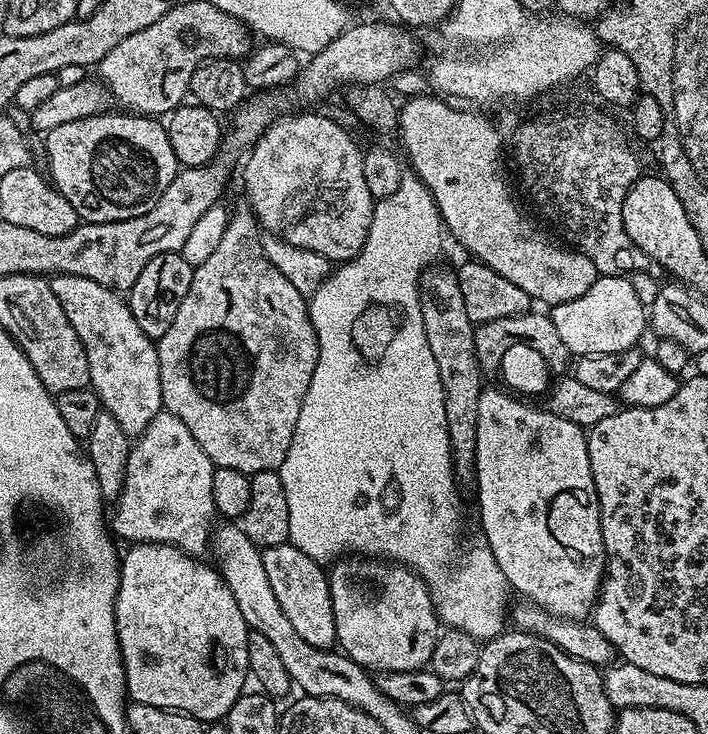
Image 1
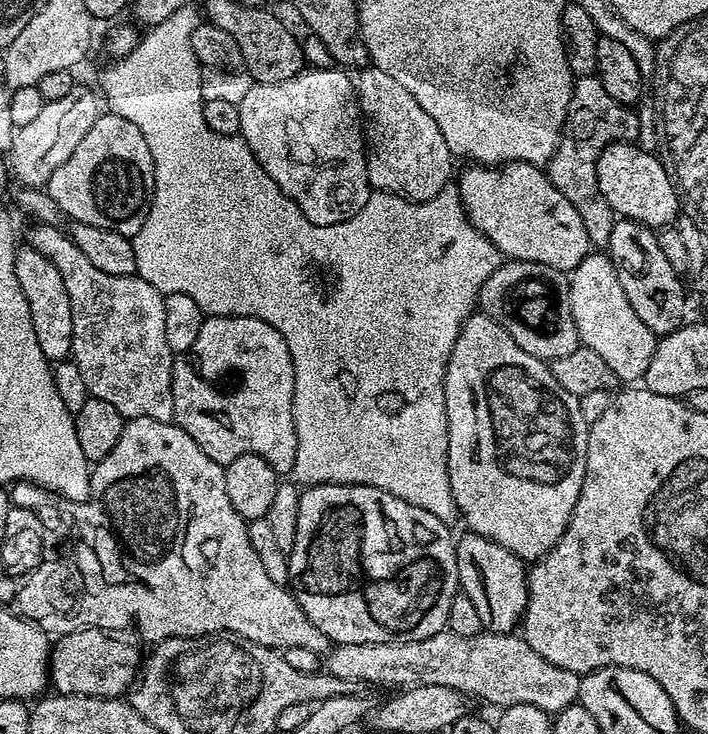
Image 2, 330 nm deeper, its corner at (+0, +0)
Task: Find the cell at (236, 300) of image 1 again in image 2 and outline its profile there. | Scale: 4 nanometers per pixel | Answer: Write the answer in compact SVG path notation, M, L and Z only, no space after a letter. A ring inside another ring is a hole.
M213 316L205 319L202 330L198 330L198 338L194 341L194 346L190 346L190 350L183 353L182 358L173 359L172 389L174 390L175 423L179 424L182 430L186 430L186 434L190 434L190 438L194 438L194 442L198 442L198 446L202 446L202 450L206 454L210 454L210 458L214 458L214 462L226 466L230 462L234 462L234 458L242 458L242 454L254 454L258 458L270 462L270 466L277 474L291 473L296 467L298 434L296 433L296 412L292 409L294 402L294 362L290 358L288 344L282 338L282 334L278 334L277 328L270 322L252 327L256 329L246 329L244 336L238 337L237 340L232 324L234 324L234 320L231 316Z

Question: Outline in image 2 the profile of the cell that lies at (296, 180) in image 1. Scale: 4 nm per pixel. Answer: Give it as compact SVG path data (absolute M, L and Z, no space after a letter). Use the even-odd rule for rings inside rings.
M336 66L328 69L309 67L284 82L275 82L269 85L253 83L249 87L245 90L244 97L239 97L238 100L240 105L240 136L250 146L254 158L258 158L262 170L266 170L266 174L270 174L270 178L274 178L274 182L282 190L282 194L289 196L298 206L298 210L302 214L306 214L306 218L310 218L310 222L314 222L318 226L344 224L351 216L359 216L362 206L366 206L368 201L370 185L366 170L366 158L364 157L366 149L362 131L362 105L352 85L352 76Z

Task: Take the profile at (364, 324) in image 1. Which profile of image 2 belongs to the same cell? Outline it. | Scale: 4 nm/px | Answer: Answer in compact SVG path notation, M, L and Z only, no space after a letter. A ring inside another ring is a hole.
M185 6L185 7L183 7L183 8L179 8L179 9L178 9L178 10L174 10L174 14L170 14L170 18L166 18L166 22L158 22L158 23L157 23L157 24L154 24L154 25L151 25L151 27L149 27L149 28L148 28L148 29L147 29L147 31L145 31L145 32L144 32L144 33L143 33L143 35L141 35L141 37L140 37L140 42L139 42L139 44L137 44L137 46L136 46L136 48L135 48L135 49L134 49L134 50L130 50L130 54L126 54L126 55L125 55L125 56L121 56L121 57L119 57L119 59L117 59L117 60L116 60L116 61L115 61L115 62L112 62L112 65L110 65L110 66L109 66L109 68L108 68L108 69L106 69L106 70L105 70L105 72L104 72L104 73L102 73L102 74L101 74L101 76L100 76L100 88L101 88L101 89L100 89L100 88L99 88L99 91L100 91L100 92L101 92L101 93L102 93L102 96L103 96L103 99L104 99L104 100L105 100L105 101L106 101L106 104L107 104L107 107L108 107L108 104L109 104L109 106L110 106L110 107L112 107L112 108L109 108L109 109L110 109L110 112L111 112L111 115L114 115L114 116L121 116L121 117L122 117L122 118L126 118L126 119L127 119L127 120L129 120L129 121L130 121L130 122L134 122L134 126L138 126L138 130L142 130L142 138L146 138L146 146L150 146L150 158L154 158L154 194L153 194L153 195L152 195L152 205L151 205L151 206L150 206L150 214L146 214L146 222L142 222L142 230L138 230L138 234L137 234L137 235L136 235L136 236L134 236L134 237L131 237L131 242L132 242L132 245L133 245L133 246L134 246L134 258L135 258L135 259L136 259L136 271L137 271L137 273L138 273L138 274L139 274L139 276L140 276L140 277L141 277L141 278L143 278L143 279L144 279L144 280L145 280L145 281L146 281L146 282L150 282L150 286L154 286L154 290L158 290L158 291L159 291L159 292L163 292L163 293L164 293L164 295L165 295L165 296L169 296L169 295L170 295L170 294L178 294L178 293L179 293L179 292L181 292L181 293L182 293L182 294L186 294L186 295L188 295L188 296L189 296L189 297L190 297L190 298L194 298L194 302L198 302L198 306L199 306L199 307L200 307L200 309L202 309L202 311L203 311L203 312L204 312L204 313L206 313L206 314L207 314L207 315L208 315L208 316L209 316L209 317L213 317L213 316L231 316L231 317L233 317L233 318L239 318L239 316L249 316L249 318L250 318L250 319L252 319L252 320L256 320L256 321L252 321L252 322L270 322L270 323L272 323L272 325L274 325L274 327L275 327L275 328L277 328L277 330L278 330L278 334L282 334L282 338L283 338L283 339L284 339L284 341L285 341L285 342L286 342L286 343L287 343L287 344L288 344L288 349L289 349L289 350L290 350L290 358L291 358L291 359L292 359L292 360L293 360L293 359L294 359L294 357L296 357L296 356L300 356L300 408L299 408L299 409L298 409L298 410L297 410L297 411L296 411L296 433L297 433L297 434L298 434L298 454L297 454L297 455L296 455L296 467L295 467L295 469L294 469L294 476L297 476L297 478L296 478L296 477L295 477L295 479L296 479L296 480L297 480L297 481L299 481L299 483L300 483L300 484L301 484L301 485L304 485L304 486L311 486L311 485L314 485L314 484L361 484L361 485L362 485L362 486L374 486L374 487L375 487L375 488L377 488L377 489L378 489L378 490L386 490L386 491L387 491L387 492L389 492L389 493L390 493L390 494L394 494L394 495L395 495L395 496L397 496L397 497L398 497L398 498L402 498L402 502L410 502L410 506L418 506L418 507L419 507L419 508L421 508L421 509L422 509L422 510L430 510L430 514L434 514L434 518L438 518L438 519L439 519L439 520L440 520L440 521L442 521L442 523L444 523L444 524L447 524L447 525L449 525L449 526L452 526L452 525L455 525L455 523L454 523L454 522L455 522L455 520L458 520L458 513L457 513L457 510L456 510L456 503L455 503L455 502L454 502L454 494L453 494L453 493L452 493L452 491L451 491L451 490L450 490L450 474L449 474L449 473L448 473L448 456L440 456L440 452L448 452L448 419L447 419L447 418L446 418L446 398L445 398L445 397L444 397L444 379L445 379L445 378L446 378L446 366L447 366L447 365L448 365L448 354L449 354L449 353L450 353L450 352L452 352L452 351L453 351L453 350L454 350L454 342L458 342L458 334L459 334L459 333L460 333L460 331L461 331L461 330L462 330L462 326L463 326L463 325L464 325L464 321L465 321L465 320L467 320L467 319L468 319L468 317L469 317L469 315L470 315L470 313L471 313L471 312L472 312L472 311L473 311L473 309L475 309L475 308L476 308L476 307L477 307L477 304L478 304L478 301L479 301L479 298L480 298L480 291L481 291L481 290L482 290L482 282L486 282L486 278L490 278L490 274L494 274L494 270L495 270L495 269L496 269L496 268L497 268L497 266L498 266L498 265L500 265L500 264L501 264L501 262L502 262L502 257L501 257L501 255L500 255L500 251L498 251L498 249L496 249L496 248L495 248L495 246L494 246L494 245L493 245L493 244L492 244L492 243L491 243L491 242L490 242L490 241L488 241L488 239L486 239L486 238L485 238L485 236L483 236L483 235L482 235L482 233L481 233L481 232L480 232L480 231L479 231L479 230L478 230L478 229L476 229L476 227L475 227L475 226L474 226L474 225L473 225L473 224L472 224L472 219L471 219L471 218L470 218L470 217L469 217L469 216L468 216L468 212L467 212L467 210L465 210L465 208L464 208L464 203L463 203L463 202L462 202L462 201L460 201L460 194L459 194L459 191L457 191L457 189L456 189L456 188L455 188L455 187L452 187L452 186L449 186L449 187L446 187L446 188L444 188L444 189L443 189L443 190L442 190L442 191L441 191L441 192L439 192L439 193L438 193L438 195L436 195L436 196L435 196L435 197L434 197L434 198L430 198L430 199L429 199L429 200L427 200L427 201L426 201L426 203L424 203L424 204L417 204L417 205L416 205L416 204L415 204L415 202L414 202L414 201L413 201L413 200L404 200L404 199L402 199L402 197L400 197L400 196L395 196L395 195L394 195L394 194L390 194L390 193L389 193L389 192L378 192L378 191L373 191L373 192L372 192L372 193L371 193L371 195L369 195L369 197L368 197L368 201L367 201L367 202L366 202L366 206L362 206L362 210L361 210L361 211L360 211L360 215L359 215L359 216L351 216L351 218L350 218L350 219L349 219L349 220L348 220L348 221L347 221L347 222L345 222L345 223L344 223L344 224L331 224L331 225L330 225L330 226L318 226L318 225L317 225L317 224L315 224L315 223L314 223L314 222L310 222L310 218L306 218L306 214L302 214L302 213L301 213L301 212L300 212L300 211L299 211L299 210L298 210L298 206L297 206L297 205L296 205L296 203L295 203L295 202L293 202L293 201L292 201L292 199L290 199L290 197L289 197L289 196L287 196L287 195L286 195L286 194L282 194L282 190L281 190L281 189L280 189L280 188L279 188L279 187L278 187L278 185L276 185L276 183L275 183L275 182L274 182L274 178L270 178L270 174L266 174L266 170L262 170L262 166L261 166L261 165L260 165L260 163L259 163L259 162L258 162L258 158L254 158L254 154L253 154L253 153L252 153L252 151L251 151L251 150L250 150L250 146L249 146L249 145L248 145L248 144L247 144L247 143L246 143L246 142L245 142L245 140L243 140L243 138L241 138L241 137L240 137L240 136L227 136L227 135L226 135L226 134L214 134L214 130L210 130L210 126L206 126L206 118L202 118L202 110L203 110L203 109L204 109L204 101L205 101L205 99L206 99L206 93L204 93L204 92L203 92L203 90L202 90L202 89L200 89L200 75L202 75L202 69L201 69L201 66L200 66L200 63L199 63L199 62L198 62L198 58L197 58L197 57L196 57L196 55L195 55L195 54L194 54L194 50L193 50L193 49L192 49L192 31L193 31L193 30L195 30L195 29L196 29L196 28L197 28L197 26L199 26L199 25L200 25L200 24L201 24L201 23L202 23L202 16L201 16L201 13L200 13L200 12L199 12L199 11L198 11L198 13L196 13L196 12L195 12L195 10L194 10L194 9L192 9L192 8L191 8L191 6Z

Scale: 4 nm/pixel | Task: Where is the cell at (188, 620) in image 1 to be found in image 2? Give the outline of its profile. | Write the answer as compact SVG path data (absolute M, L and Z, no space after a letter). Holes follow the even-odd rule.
M83 628L59 637L51 645L48 657L51 687L62 696L123 697L136 682L142 652L130 641L120 639L124 638L104 632L101 628Z

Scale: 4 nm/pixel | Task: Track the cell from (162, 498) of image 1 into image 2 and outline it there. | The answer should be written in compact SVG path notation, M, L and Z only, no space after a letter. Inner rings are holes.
M134 418L125 423L114 450L95 461L90 488L96 488L96 496L104 504L104 516L108 516L108 528L112 528L108 536L100 536L104 548L112 548L112 552L104 552L108 556L104 572L108 572L108 580L112 580L112 572L120 572L116 580L128 584L128 588L120 588L120 596L116 592L112 596L96 592L99 602L96 612L88 614L90 628L108 624L109 634L120 634L128 630L128 620L132 620L135 635L151 642L175 636L231 634L277 650L303 646L305 650L327 653L330 641L326 634L306 618L302 606L298 606L285 585L270 579L262 567L262 558L250 546L248 521L230 506L224 469L225 465L214 462L175 422Z

